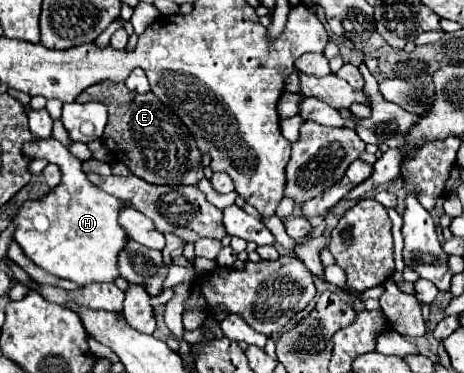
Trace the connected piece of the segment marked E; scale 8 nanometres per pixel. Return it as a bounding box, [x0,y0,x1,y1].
[77,81,205,185]

